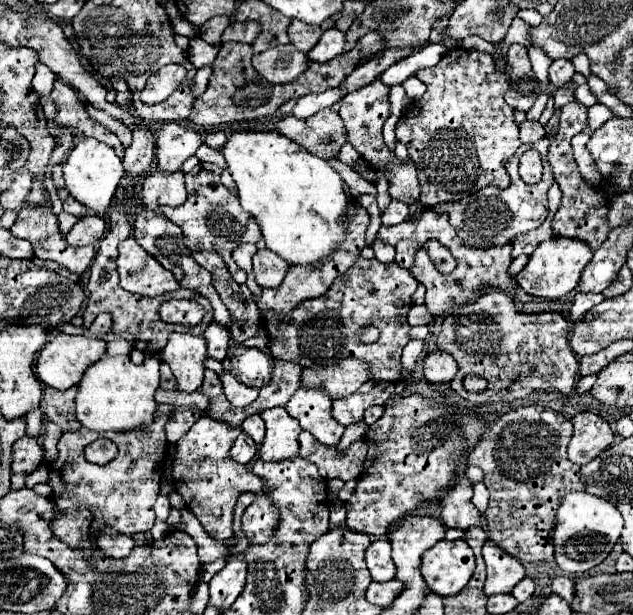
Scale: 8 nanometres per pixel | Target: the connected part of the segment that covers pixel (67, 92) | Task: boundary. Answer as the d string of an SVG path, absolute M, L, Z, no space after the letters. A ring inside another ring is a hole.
M56 80L56 82L54 82L54 88L52 88L52 92L50 92L50 98L52 98L54 106L56 106L54 122L56 122L58 126L76 128L76 130L80 130L84 136L96 136L100 142L112 146L112 148L118 152L118 156L122 158L124 148L122 148L120 140L118 140L110 130L106 130L102 124L90 120L90 116L86 114L82 102L78 100L78 94L76 94L70 86L66 86L64 82Z

